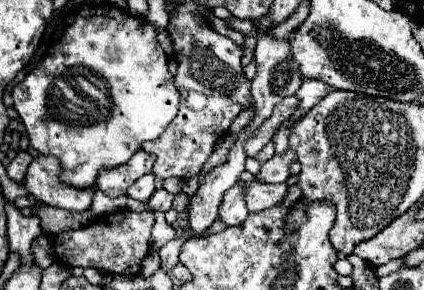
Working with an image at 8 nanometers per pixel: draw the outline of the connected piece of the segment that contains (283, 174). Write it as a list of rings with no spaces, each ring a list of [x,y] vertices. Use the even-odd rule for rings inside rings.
[[[288,150],[284,156],[274,154],[274,158],[270,158],[268,162],[264,162],[260,166],[260,172],[256,174],[256,180],[266,182],[266,184],[280,184],[286,182],[286,178],[290,176],[288,166],[296,160],[296,156],[292,154],[292,150]]]

